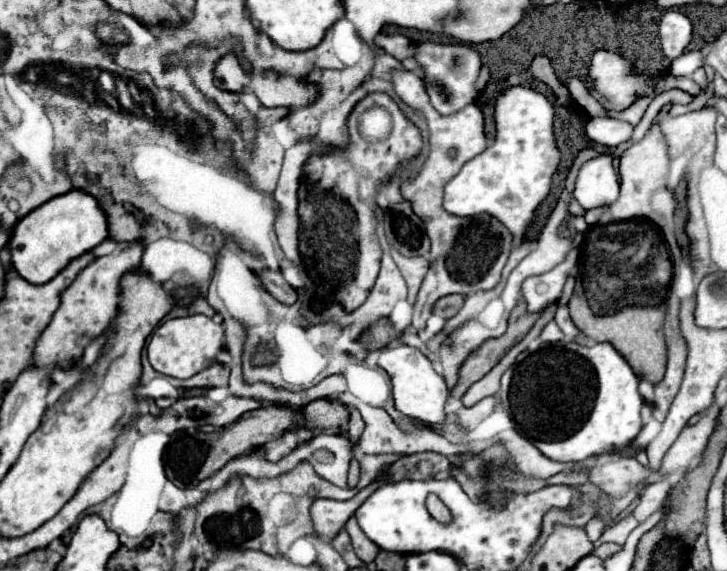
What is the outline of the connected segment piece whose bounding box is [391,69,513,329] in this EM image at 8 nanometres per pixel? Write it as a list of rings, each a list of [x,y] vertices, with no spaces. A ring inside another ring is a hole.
[[[393,69],[391,83],[395,87],[397,97],[405,105],[421,113],[429,127],[429,157],[423,163],[421,171],[415,175],[415,179],[401,183],[401,195],[413,203],[413,211],[425,223],[427,235],[431,239],[429,271],[423,279],[413,313],[413,327],[423,329],[437,297],[453,293],[469,295],[473,291],[493,289],[499,283],[501,271],[513,247],[513,237],[511,231],[501,221],[495,221],[495,217],[491,217],[489,213],[479,213],[475,217],[455,217],[443,209],[443,185],[447,185],[447,181],[451,181],[451,177],[455,177],[455,173],[459,173],[459,169],[469,159],[473,159],[487,147],[485,121],[481,109],[477,105],[467,105],[467,109],[451,113],[451,117],[443,117],[433,109],[423,79],[419,79],[413,71]],[[451,149],[457,149],[455,157],[449,155]]]

